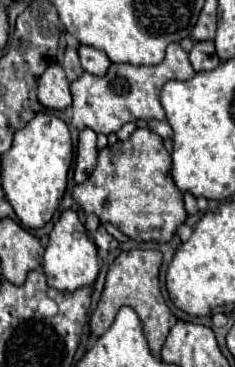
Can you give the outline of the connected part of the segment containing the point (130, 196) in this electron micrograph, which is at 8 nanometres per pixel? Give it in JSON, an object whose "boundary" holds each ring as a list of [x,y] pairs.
{"boundary":[[[136,128],[136,132],[126,142],[116,142],[114,146],[100,150],[94,172],[88,176],[88,180],[74,186],[72,196],[86,214],[96,214],[102,222],[114,224],[122,234],[136,242],[170,242],[178,224],[186,220],[182,192],[176,188],[170,176],[170,164],[172,158],[164,148],[162,138],[148,128]]]}

